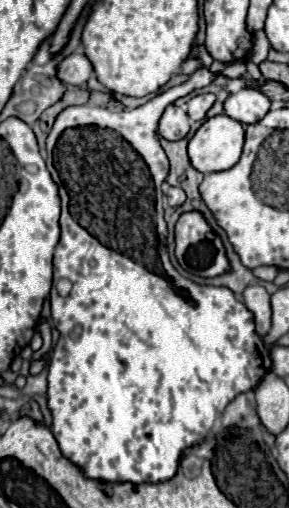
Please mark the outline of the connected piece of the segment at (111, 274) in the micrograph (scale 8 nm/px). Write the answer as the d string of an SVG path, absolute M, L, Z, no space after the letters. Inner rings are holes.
M200 67L196 73L190 75L190 79L178 87L170 87L156 95L152 101L148 101L142 107L136 107L132 111L110 111L104 107L92 107L92 105L78 105L78 107L66 107L48 139L48 169L52 173L52 179L56 181L60 189L60 199L62 199L62 237L54 253L54 281L60 277L66 277L72 281L72 291L68 297L60 297L58 293L50 293L50 303L52 303L52 323L60 331L60 339L52 351L50 357L50 367L48 367L48 409L52 413L52 433L58 441L58 447L66 459L70 459L76 467L84 471L84 477L96 479L96 481L106 481L106 483L162 483L170 481L180 465L180 457L184 449L200 445L206 441L212 423L222 415L226 405L240 393L252 391L258 381L272 369L272 359L270 359L270 349L258 337L254 329L254 315L246 309L244 303L240 303L234 293L228 287L212 287L212 285L196 285L172 267L168 259L168 249L166 249L166 221L164 221L164 209L162 209L162 183L168 177L168 157L164 149L160 147L156 139L156 127L158 119L164 113L164 109L174 103L176 99L192 93L198 87L210 85L218 73L212 73L208 67ZM140 259L154 259L162 271L154 271L150 265L146 265Z

